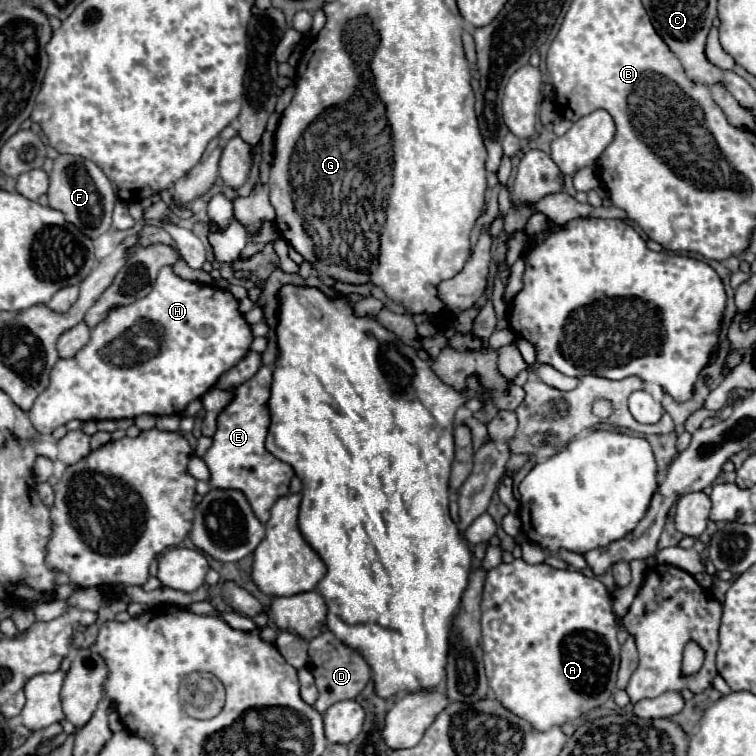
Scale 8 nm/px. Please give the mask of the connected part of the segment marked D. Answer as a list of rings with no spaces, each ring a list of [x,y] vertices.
[[[326,631],[326,633],[322,633],[322,635],[318,635],[310,641],[308,657],[310,657],[308,669],[312,671],[312,675],[316,679],[318,693],[320,693],[314,707],[320,713],[324,713],[330,705],[334,705],[338,701],[354,699],[366,687],[366,683],[370,681],[370,667],[366,665],[364,657],[358,651],[342,645],[342,641],[338,641],[332,631]]]

